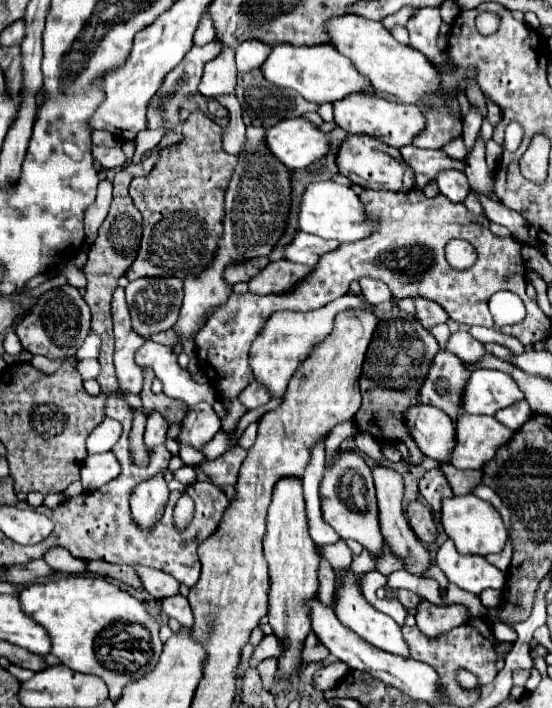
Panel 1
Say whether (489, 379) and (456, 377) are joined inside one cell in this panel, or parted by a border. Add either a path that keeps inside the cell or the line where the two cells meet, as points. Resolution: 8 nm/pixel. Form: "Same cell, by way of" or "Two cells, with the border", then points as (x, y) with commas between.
Two cells, with the border (461, 414), (460, 393), (462, 393), (464, 385), (467, 383), (468, 377), (470, 376), (470, 373)

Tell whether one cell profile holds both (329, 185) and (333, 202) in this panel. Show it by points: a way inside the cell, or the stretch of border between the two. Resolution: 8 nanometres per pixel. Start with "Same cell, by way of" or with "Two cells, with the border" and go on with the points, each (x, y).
Same cell, by way of (330, 194)

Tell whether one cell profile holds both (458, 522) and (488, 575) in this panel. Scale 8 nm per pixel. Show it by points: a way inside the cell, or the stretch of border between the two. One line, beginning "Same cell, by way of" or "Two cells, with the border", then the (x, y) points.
Two cells, with the border (448, 539), (452, 540), (452, 543), (455, 543), (455, 548), (457, 549), (457, 552), (459, 552), (460, 555), (475, 555), (485, 557)

